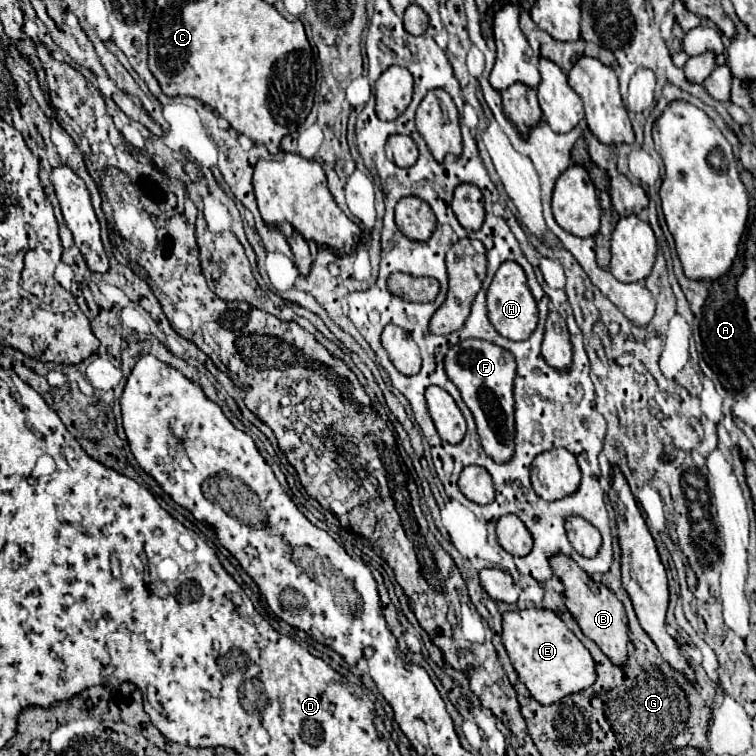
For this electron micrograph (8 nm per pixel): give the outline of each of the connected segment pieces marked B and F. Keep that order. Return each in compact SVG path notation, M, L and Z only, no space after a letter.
M555 555L551 559L551 567L555 571L555 575L563 581L565 585L565 605L567 609L571 611L571 615L575 617L575 621L579 623L581 631L593 639L599 649L619 667L625 667L627 665L627 659L629 659L629 635L627 635L627 613L625 613L625 607L623 603L615 597L615 593L611 593L611 589L607 589L605 585L595 585L593 579L575 563L571 561L569 557L565 555Z
M467 339L449 349L445 357L445 371L449 379L461 391L463 401L471 409L477 421L477 433L481 437L485 453L495 463L507 463L515 455L515 399L513 399L513 379L515 379L515 357L507 349L483 341Z

